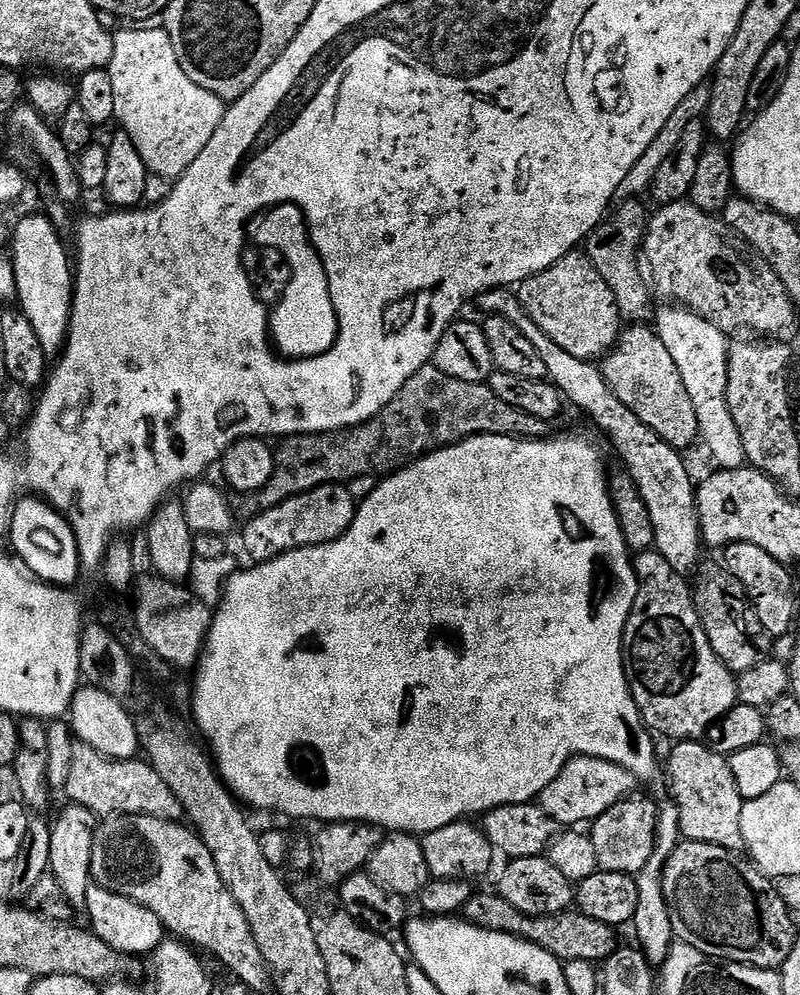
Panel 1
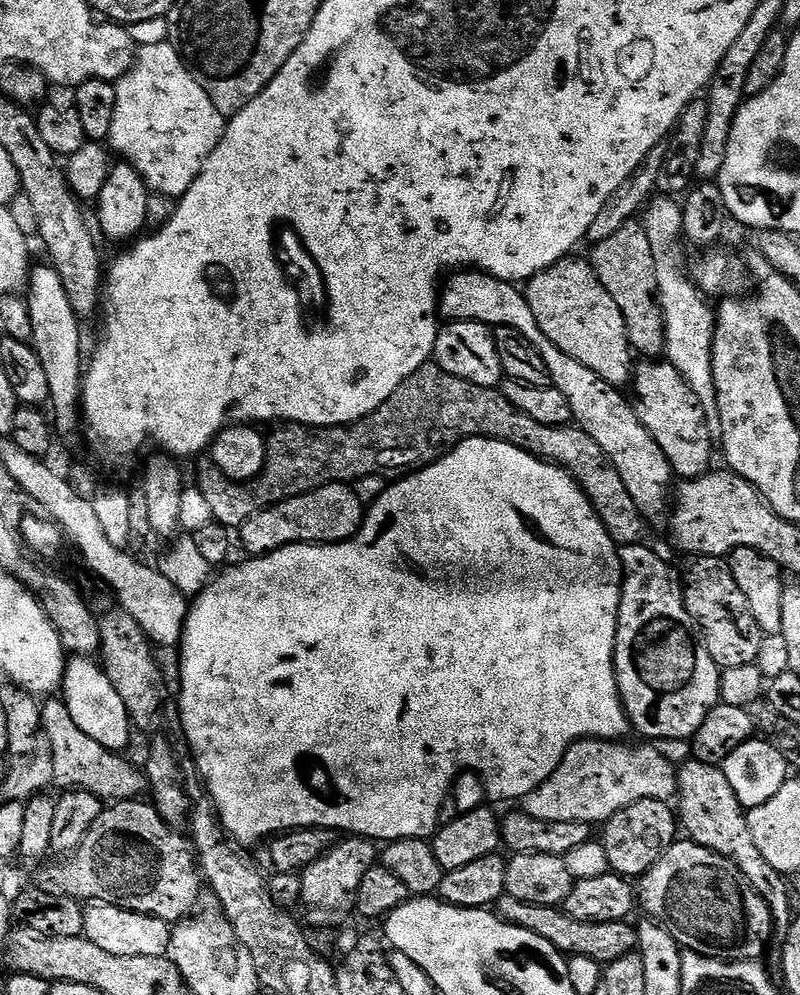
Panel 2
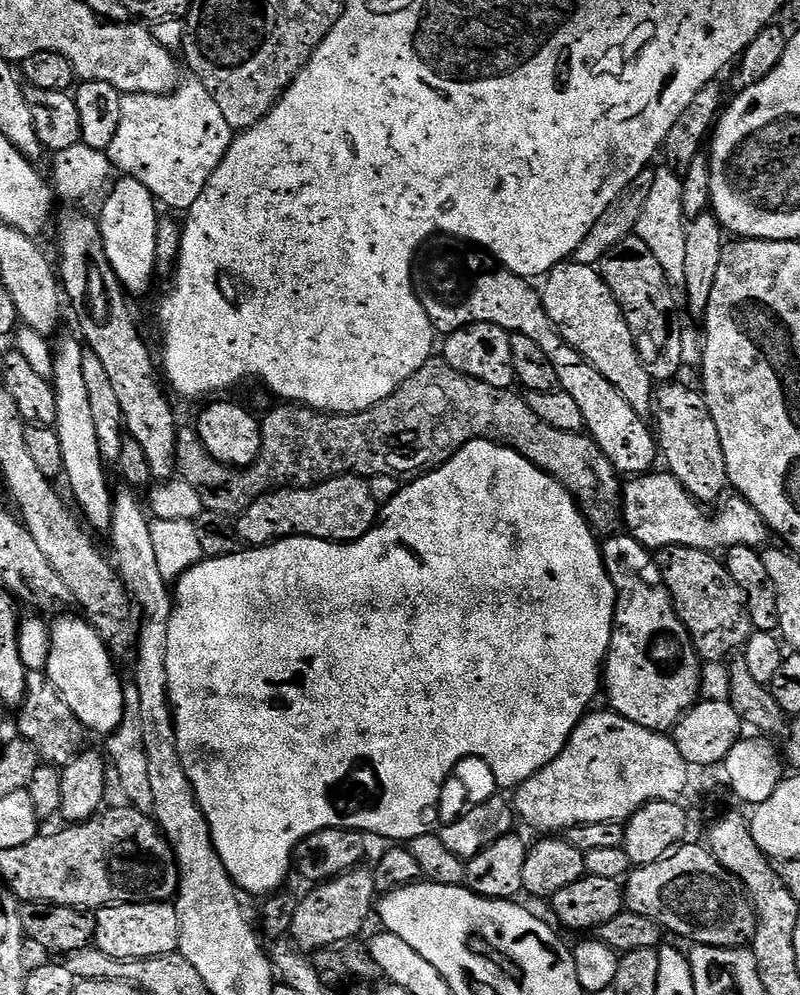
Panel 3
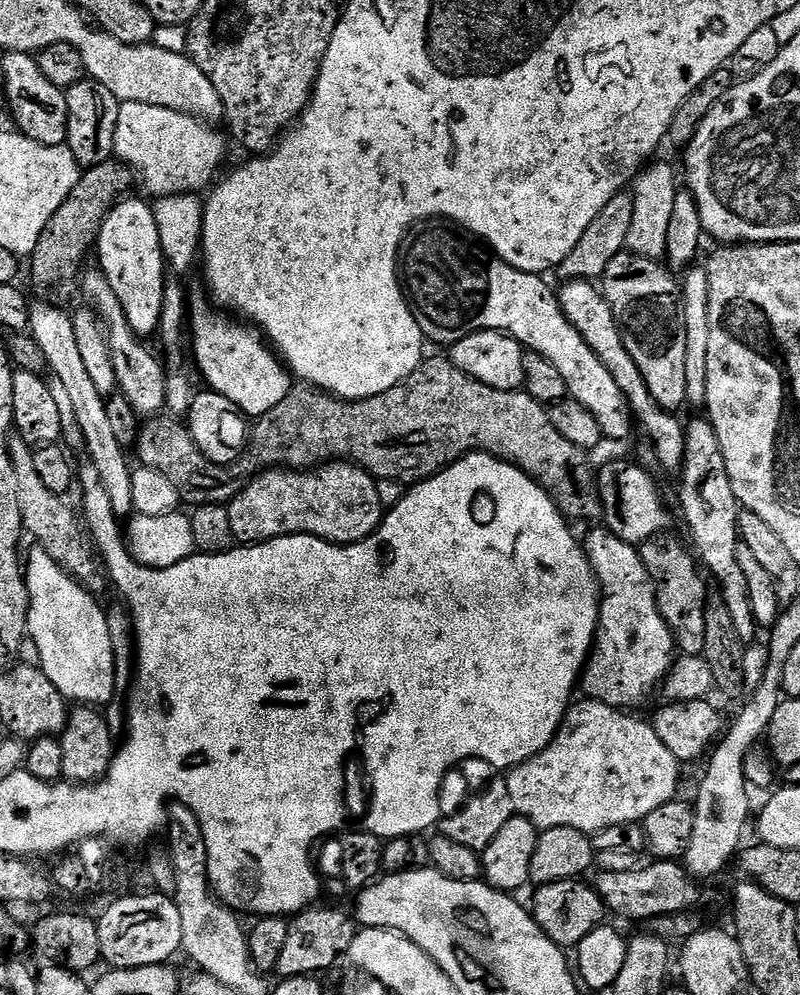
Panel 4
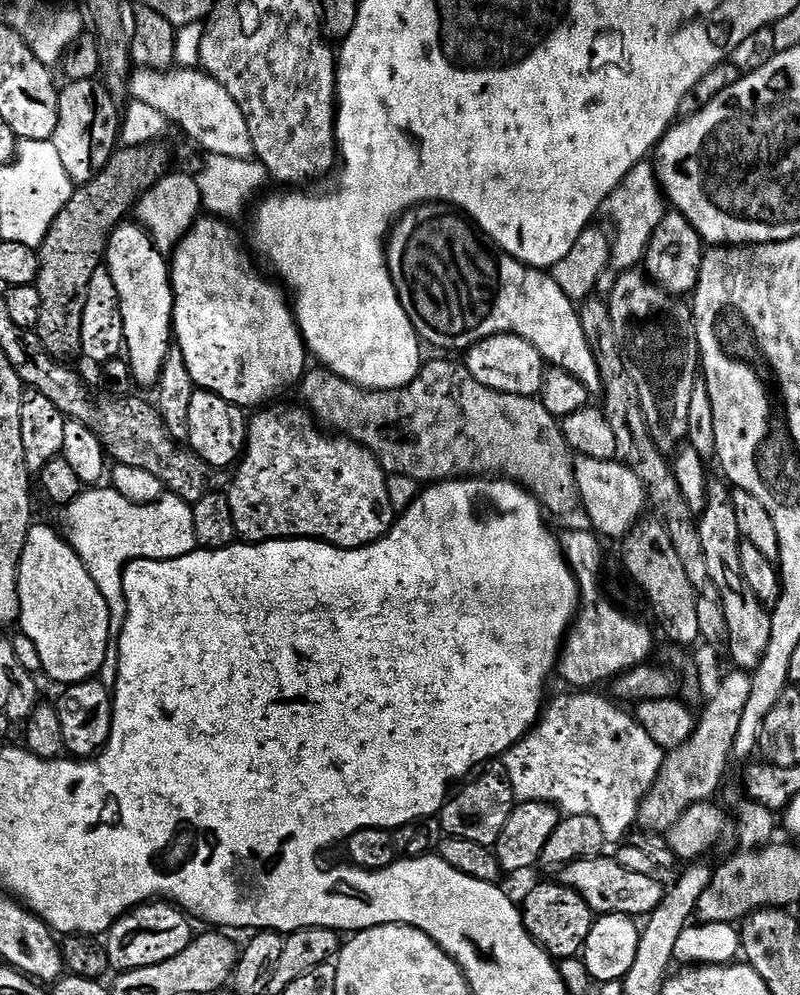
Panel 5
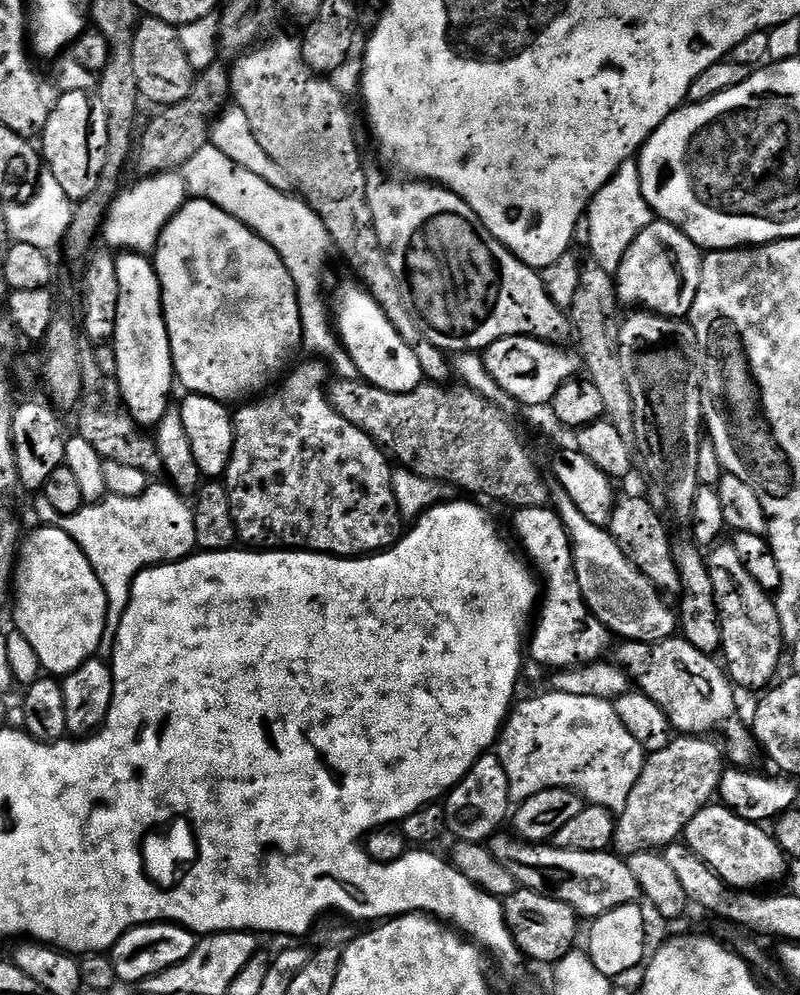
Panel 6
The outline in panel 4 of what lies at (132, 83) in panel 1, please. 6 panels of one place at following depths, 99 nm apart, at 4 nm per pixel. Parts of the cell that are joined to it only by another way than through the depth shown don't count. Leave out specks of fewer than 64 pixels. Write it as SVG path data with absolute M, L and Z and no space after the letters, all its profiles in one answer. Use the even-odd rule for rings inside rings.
M121 103L114 134L114 156L132 169L139 183L140 180L144 183L149 197L200 194L217 179L216 171L224 160L224 140L212 128L215 127L178 110Z

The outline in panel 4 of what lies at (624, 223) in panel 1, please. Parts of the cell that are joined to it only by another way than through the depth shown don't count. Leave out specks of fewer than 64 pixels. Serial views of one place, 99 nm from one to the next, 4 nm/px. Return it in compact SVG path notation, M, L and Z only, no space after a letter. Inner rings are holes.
M630 251L619 252L606 266L602 277L602 291L610 310L616 319L618 330L622 334L622 342L638 366L642 378L646 378L646 386L650 386L650 394L660 405L669 410L680 410L686 404L686 322L683 320L681 285L672 281L673 273L661 261L651 260Z

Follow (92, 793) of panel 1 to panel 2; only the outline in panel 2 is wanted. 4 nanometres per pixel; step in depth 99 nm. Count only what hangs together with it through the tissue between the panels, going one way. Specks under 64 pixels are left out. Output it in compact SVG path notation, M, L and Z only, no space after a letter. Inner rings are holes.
M45 699L42 711L46 746L54 754L54 784L57 789L92 792L104 802L135 800L145 795L146 777L143 771L137 765L135 768L130 761L123 760L123 755L106 750L106 746L98 746L90 734L84 734L74 718L70 718L70 710L63 699Z

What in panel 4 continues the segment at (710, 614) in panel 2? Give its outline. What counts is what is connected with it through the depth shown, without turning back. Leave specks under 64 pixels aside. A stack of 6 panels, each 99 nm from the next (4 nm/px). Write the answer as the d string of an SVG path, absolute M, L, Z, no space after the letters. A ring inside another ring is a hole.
M668 535L652 536L647 542L639 545L640 557L654 582L656 605L666 626L672 631L677 649L683 655L698 656L703 650L706 610L710 607L708 588L704 585L705 573L697 557L687 547L684 549L674 537Z

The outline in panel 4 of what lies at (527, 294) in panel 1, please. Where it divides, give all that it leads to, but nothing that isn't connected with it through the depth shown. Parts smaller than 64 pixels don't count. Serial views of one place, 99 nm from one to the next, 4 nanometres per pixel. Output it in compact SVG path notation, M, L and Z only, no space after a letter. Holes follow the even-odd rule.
M570 280L559 286L561 288L558 288L558 295L565 318L574 326L574 330L578 330L578 334L582 336L586 346L590 346L590 350L594 350L594 354L602 362L602 366L606 366L606 370L610 370L610 374L614 374L614 382L618 382L618 390L624 392L624 399L628 401L635 421L639 427L640 424L644 427L644 432L648 435L645 437L647 443L652 445L657 465L661 469L664 467L672 474L679 473L680 469L684 467L685 427L682 425L682 420L680 424L679 418L676 417L679 415L664 408L656 401L654 394L650 394L650 386L646 386L646 378L642 378L638 366L634 366L634 360L630 358L630 354L622 342L622 334L618 330L616 319L606 302L603 291L595 283L587 280Z

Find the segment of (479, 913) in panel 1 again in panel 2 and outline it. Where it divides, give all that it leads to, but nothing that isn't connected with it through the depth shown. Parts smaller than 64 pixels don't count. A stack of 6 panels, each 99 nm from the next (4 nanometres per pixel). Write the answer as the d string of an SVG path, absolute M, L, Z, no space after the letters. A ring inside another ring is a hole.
M503 895L494 905L495 911L508 920L511 924L518 924L523 928L534 930L542 934L548 942L558 951L571 958L573 956L586 956L594 958L601 966L612 964L618 958L637 951L638 928L628 920L618 922L582 922L565 912L563 907L534 906L530 902L518 902L518 898Z

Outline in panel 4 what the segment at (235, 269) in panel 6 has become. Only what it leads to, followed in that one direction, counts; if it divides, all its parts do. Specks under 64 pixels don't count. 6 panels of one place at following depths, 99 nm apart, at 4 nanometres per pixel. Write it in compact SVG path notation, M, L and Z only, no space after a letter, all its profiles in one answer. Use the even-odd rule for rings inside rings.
M193 303L190 308L190 352L196 355L196 364L211 391L230 398L245 416L259 418L286 398L294 386L294 377L255 327L244 322L232 324L231 319L231 315L217 310L211 303Z

